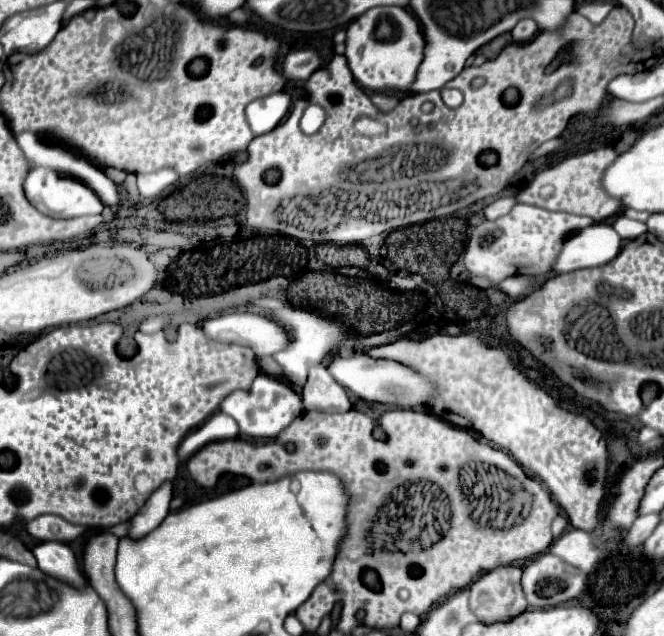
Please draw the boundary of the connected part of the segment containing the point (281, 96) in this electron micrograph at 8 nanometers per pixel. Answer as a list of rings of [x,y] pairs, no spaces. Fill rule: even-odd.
[[[284,89],[252,101],[246,107],[246,119],[250,121],[252,133],[264,135],[264,133],[272,131],[280,123],[280,119],[288,113],[290,105],[292,105],[292,97]]]

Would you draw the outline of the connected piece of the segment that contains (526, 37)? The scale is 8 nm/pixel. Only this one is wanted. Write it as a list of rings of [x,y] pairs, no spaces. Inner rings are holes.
[[[522,19],[512,29],[512,39],[514,39],[514,43],[526,43],[536,35],[536,31],[538,31],[538,27],[536,27],[536,23],[532,19]]]

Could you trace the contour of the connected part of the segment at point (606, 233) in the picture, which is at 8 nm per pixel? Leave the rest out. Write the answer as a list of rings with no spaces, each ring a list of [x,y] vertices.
[[[594,223],[582,229],[580,233],[572,235],[564,243],[552,271],[556,275],[562,275],[578,269],[606,265],[620,253],[620,247],[622,239],[612,229],[612,225]]]

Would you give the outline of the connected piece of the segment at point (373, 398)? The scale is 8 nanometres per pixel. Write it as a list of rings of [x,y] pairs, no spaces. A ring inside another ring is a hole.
[[[336,355],[330,365],[328,373],[346,389],[350,389],[358,399],[370,401],[370,403],[388,403],[404,409],[426,405],[426,401],[434,395],[434,385],[430,385],[422,375],[414,373],[412,369],[384,361],[384,359],[372,359],[366,355],[352,355],[352,357],[340,357]]]

